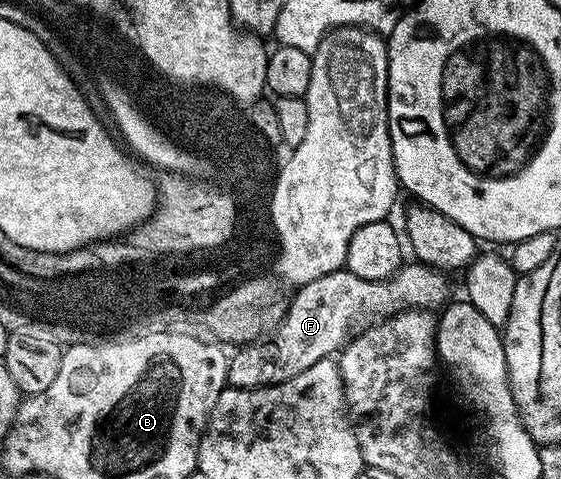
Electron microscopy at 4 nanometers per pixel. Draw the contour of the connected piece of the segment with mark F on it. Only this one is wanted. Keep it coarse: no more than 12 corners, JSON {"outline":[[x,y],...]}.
{"outline":[[410,261],[368,281],[303,283],[275,335],[229,356],[226,382],[271,387],[337,356],[363,325],[451,302]]}

